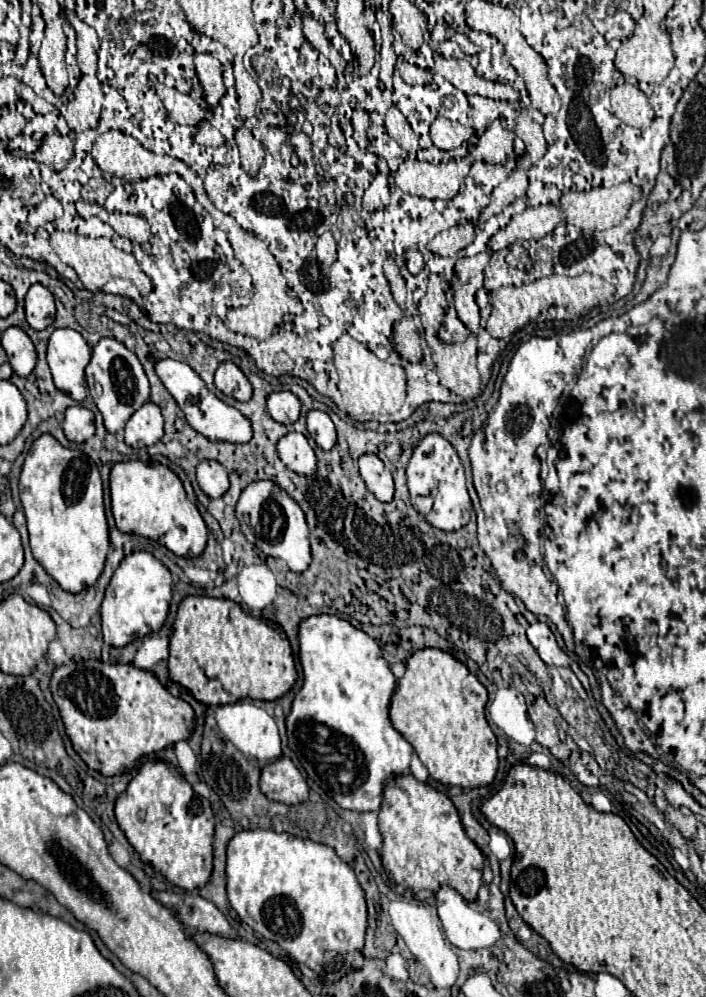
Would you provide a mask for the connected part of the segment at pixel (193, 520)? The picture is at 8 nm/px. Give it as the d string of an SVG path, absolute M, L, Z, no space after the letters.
M128 461L116 463L110 473L112 513L116 527L122 533L134 533L146 539L154 539L174 555L194 559L202 555L206 547L208 529L200 517L198 507L186 497L182 481L166 465Z

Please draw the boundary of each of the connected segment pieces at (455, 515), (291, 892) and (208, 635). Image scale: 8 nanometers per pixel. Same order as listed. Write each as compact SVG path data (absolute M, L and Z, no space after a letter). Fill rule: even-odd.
M426 435L420 445L414 449L412 459L408 463L406 469L406 477L408 477L408 489L412 499L418 495L424 497L432 497L432 509L426 515L426 521L442 531L458 531L460 527L464 527L470 521L470 513L472 513L472 501L466 489L466 477L464 477L464 467L460 457L456 455L456 449L442 437L442 435Z
M272 829L240 831L228 843L228 899L232 909L238 913L240 921L250 925L264 939L280 945L294 961L306 965L314 973L326 973L324 955L334 951L338 957L338 981L352 971L354 953L362 951L364 935L368 927L368 911L364 901L364 891L348 863L344 863L332 847L316 843L312 839L294 837L288 833L276 833Z
M186 597L180 603L174 621L174 633L170 637L168 671L172 681L184 685L196 701L210 707L228 705L242 699L276 701L286 695L298 679L288 637L278 623L268 623L264 619L246 615L238 603L214 597Z

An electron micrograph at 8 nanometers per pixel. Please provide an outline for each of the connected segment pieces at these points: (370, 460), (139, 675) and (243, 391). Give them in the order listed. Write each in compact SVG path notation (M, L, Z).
M366 453L358 459L358 467L360 467L360 477L364 479L368 491L378 501L392 501L394 483L392 483L392 475L386 469L386 465L376 455Z
M76 661L56 667L50 689L76 753L102 775L124 775L140 757L172 747L194 731L194 709L170 695L154 673L134 665Z
M230 361L222 363L216 369L214 385L228 397L234 397L236 401L248 401L252 397L252 385L246 379L246 375Z

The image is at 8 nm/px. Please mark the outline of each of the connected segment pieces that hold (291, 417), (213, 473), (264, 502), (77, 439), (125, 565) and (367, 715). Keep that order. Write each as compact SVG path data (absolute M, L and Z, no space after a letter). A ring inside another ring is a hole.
M278 391L268 397L268 413L282 425L292 425L300 417L300 401L290 391Z
M202 461L196 469L198 475L198 485L200 489L216 499L228 491L228 473L218 461Z
M254 481L250 483L236 505L236 517L240 521L242 533L250 543L254 543L264 555L274 559L282 559L292 573L302 573L312 563L310 551L310 531L306 525L306 517L302 509L272 481Z
M68 407L66 415L64 415L64 423L62 423L64 435L68 441L74 443L84 443L86 439L90 439L94 435L94 415L90 409L86 407Z
M146 551L132 553L116 569L104 601L102 601L102 635L112 647L124 647L138 637L160 631L168 617L172 603L172 575L170 571Z
M314 615L314 617L308 617L306 621L302 621L302 625L300 625L300 663L302 663L302 673L304 673L304 685L302 685L300 693L296 695L296 699L292 703L290 715L286 717L288 745L298 755L298 759L300 759L302 767L306 769L308 777L316 785L320 785L320 789L324 789L342 809L350 809L350 811L358 811L358 813L364 813L364 811L378 813L380 805L382 805L382 791L384 791L386 781L392 775L400 777L400 775L410 773L410 759L412 759L412 753L414 753L412 745L392 727L392 721L390 721L390 715L388 715L388 711L390 711L390 699L392 699L394 689L396 689L396 677L392 675L386 659L382 657L382 651L376 645L376 641L372 637L368 637L364 631L352 627L348 621L344 621L340 617L334 617L334 615Z

